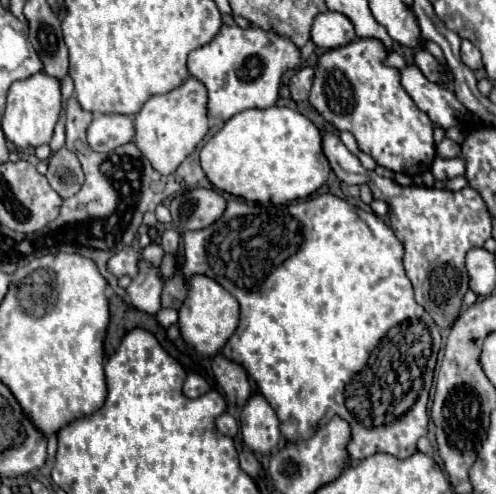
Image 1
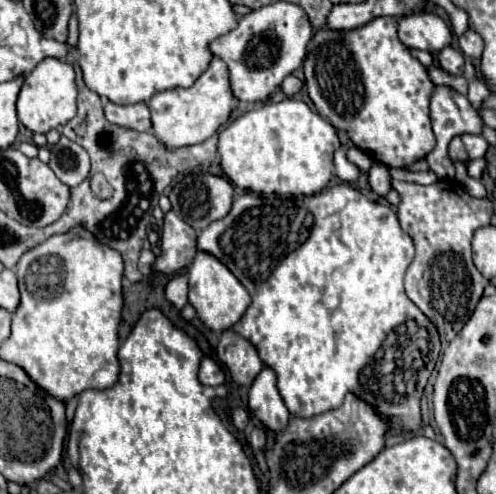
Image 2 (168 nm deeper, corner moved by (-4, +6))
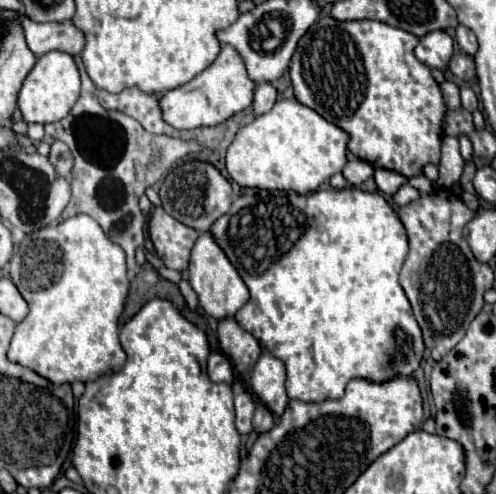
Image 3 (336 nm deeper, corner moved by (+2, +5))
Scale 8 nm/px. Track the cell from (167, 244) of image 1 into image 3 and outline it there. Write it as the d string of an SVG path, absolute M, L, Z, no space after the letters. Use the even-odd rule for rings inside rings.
M157 205L149 219L149 237L165 267L183 271L189 265L189 253L199 233L173 219Z

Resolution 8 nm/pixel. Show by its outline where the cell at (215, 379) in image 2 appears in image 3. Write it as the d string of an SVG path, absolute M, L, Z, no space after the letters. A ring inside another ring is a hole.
M213 351L209 355L207 373L209 373L209 379L215 383L233 383L235 381L235 371L233 371L231 359L219 351Z

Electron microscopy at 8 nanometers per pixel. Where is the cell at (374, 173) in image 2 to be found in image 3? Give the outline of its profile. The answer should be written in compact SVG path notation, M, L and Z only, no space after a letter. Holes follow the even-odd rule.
M375 169L375 183L377 183L379 191L383 191L385 195L395 195L399 191L399 187L407 185L407 179L389 169Z

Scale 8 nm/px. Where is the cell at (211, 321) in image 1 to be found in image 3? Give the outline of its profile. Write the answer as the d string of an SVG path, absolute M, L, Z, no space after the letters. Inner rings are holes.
M211 231L203 233L195 241L195 245L191 249L189 275L191 275L189 277L189 283L197 291L201 307L205 309L205 313L209 313L215 319L233 317L249 301L249 289L245 287L243 279L237 275L237 269L229 263L225 251L221 251L221 247L217 247L217 241L213 239L213 233Z

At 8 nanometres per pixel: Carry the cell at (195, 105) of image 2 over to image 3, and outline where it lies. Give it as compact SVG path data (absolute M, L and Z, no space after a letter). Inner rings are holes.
M223 45L219 57L189 83L163 93L161 109L163 119L175 129L197 129L197 127L213 127L233 117L235 113L247 109L253 103L255 83L249 79L245 71L245 63L233 47Z

